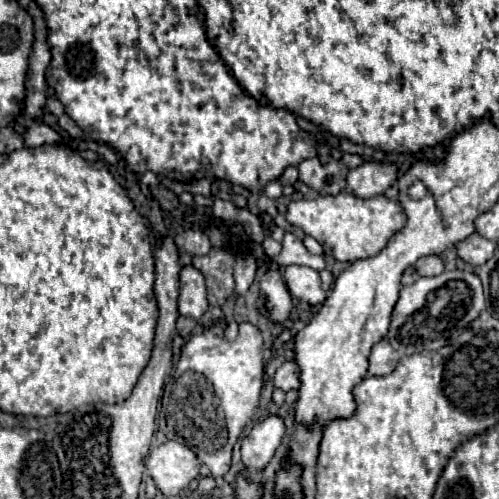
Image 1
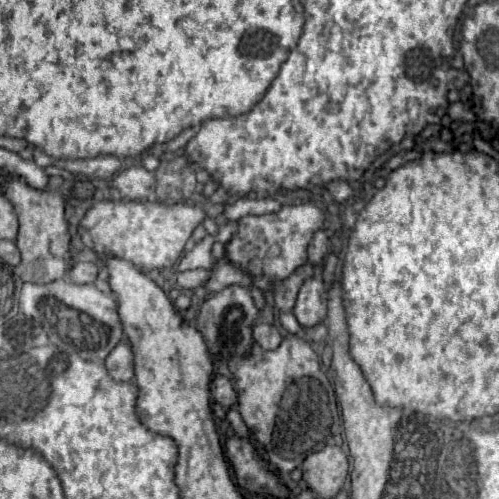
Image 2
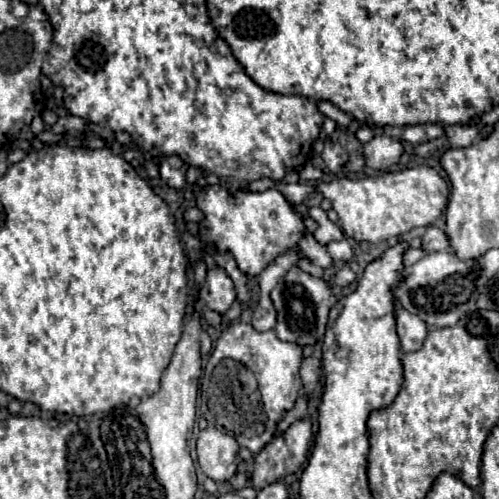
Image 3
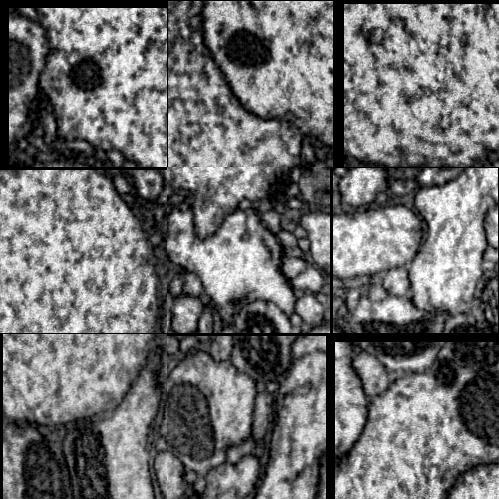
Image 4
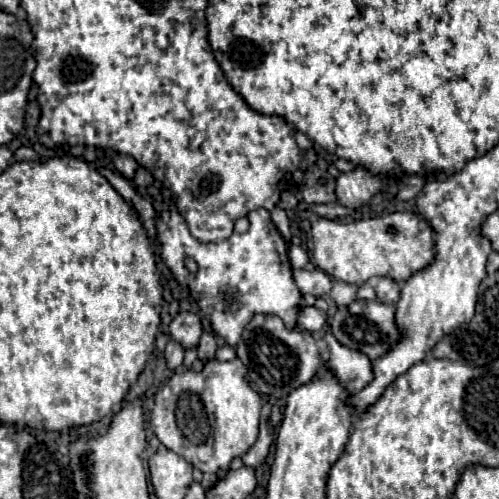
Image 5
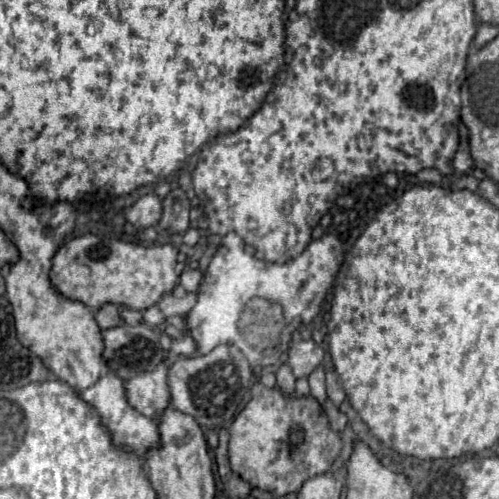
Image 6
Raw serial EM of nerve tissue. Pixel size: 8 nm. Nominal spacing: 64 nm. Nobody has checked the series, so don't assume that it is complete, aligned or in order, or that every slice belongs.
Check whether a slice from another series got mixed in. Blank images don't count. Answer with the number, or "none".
none

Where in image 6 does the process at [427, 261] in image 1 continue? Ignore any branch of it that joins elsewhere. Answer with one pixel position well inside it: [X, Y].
[109, 315]

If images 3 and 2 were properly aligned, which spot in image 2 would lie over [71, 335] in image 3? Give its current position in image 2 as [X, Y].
[461, 341]

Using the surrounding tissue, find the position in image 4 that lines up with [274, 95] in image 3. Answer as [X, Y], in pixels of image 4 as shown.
[259, 120]

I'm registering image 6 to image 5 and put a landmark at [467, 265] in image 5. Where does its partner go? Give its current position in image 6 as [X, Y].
[24, 284]

